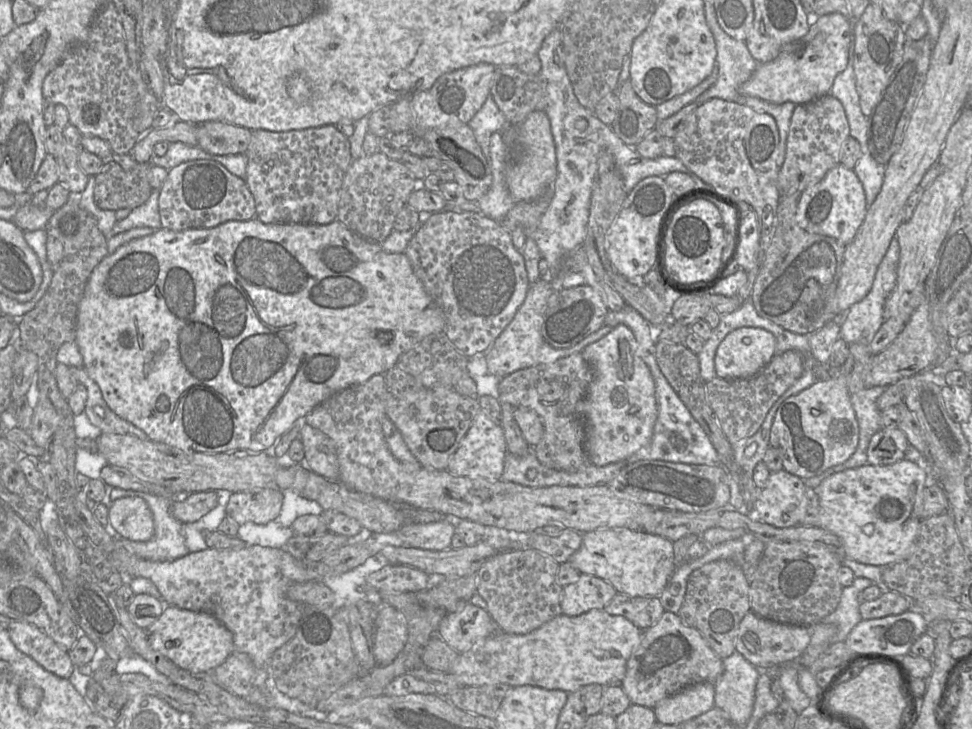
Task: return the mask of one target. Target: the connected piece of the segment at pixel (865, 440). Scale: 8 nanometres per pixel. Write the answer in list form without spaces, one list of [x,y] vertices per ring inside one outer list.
[[[886,387],[865,388],[850,395],[859,427],[859,442],[854,454],[844,463],[831,467],[821,474],[802,479],[807,488],[815,489],[827,477],[847,469],[854,469],[867,464],[867,448],[872,436],[881,429],[881,411],[877,407],[877,399]]]

